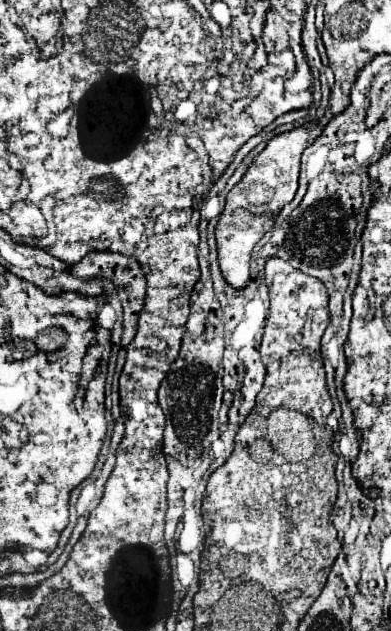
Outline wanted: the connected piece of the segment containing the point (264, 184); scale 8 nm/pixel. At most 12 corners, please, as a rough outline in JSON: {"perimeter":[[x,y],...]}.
{"perimeter":[[319,121],[275,135],[229,191],[219,265],[249,283],[255,243],[295,197]]}

